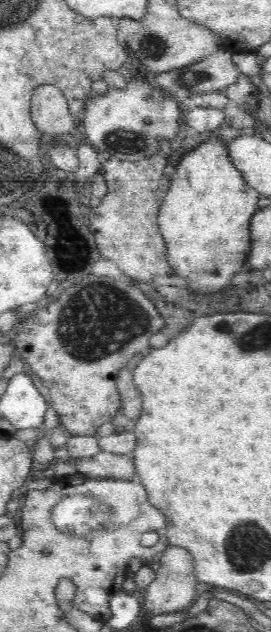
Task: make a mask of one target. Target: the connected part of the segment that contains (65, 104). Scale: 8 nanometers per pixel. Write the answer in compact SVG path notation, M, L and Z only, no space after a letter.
M42 85L34 89L31 119L42 133L55 136L72 133L76 125L76 117L70 114L69 100L61 88L52 85Z

